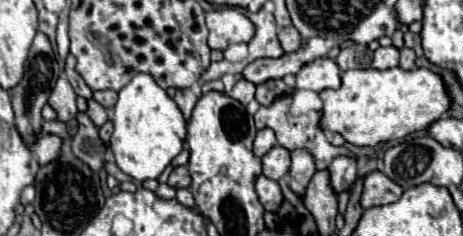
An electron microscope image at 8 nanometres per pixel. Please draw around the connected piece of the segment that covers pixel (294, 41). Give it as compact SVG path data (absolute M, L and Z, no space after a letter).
M294 26L280 28L280 32L278 32L278 40L280 40L284 52L296 52L296 50L300 48L300 44L302 44L300 32L298 32Z

